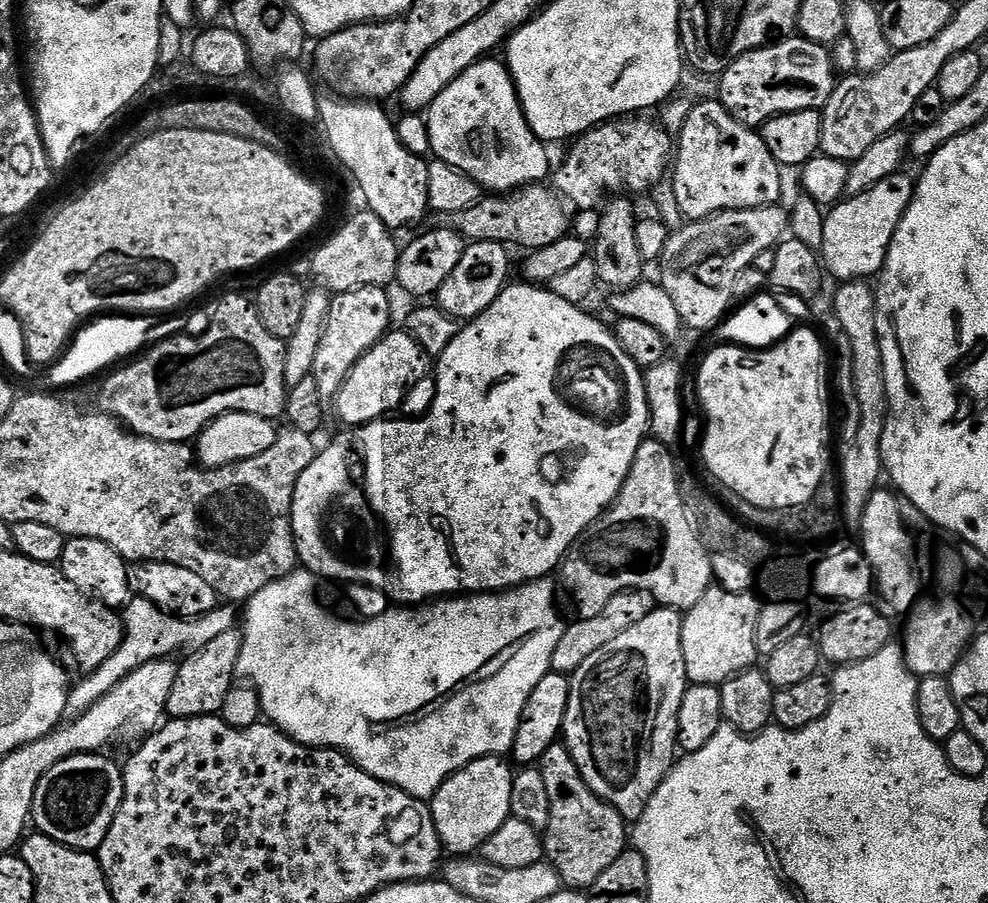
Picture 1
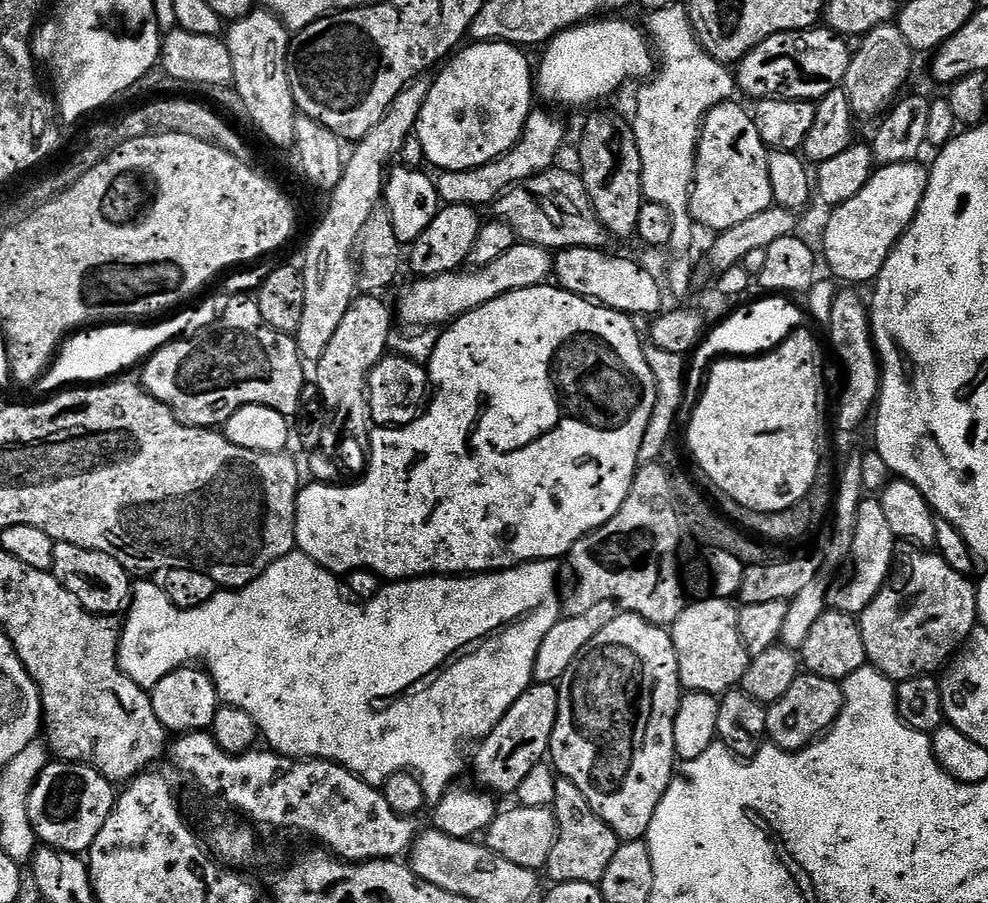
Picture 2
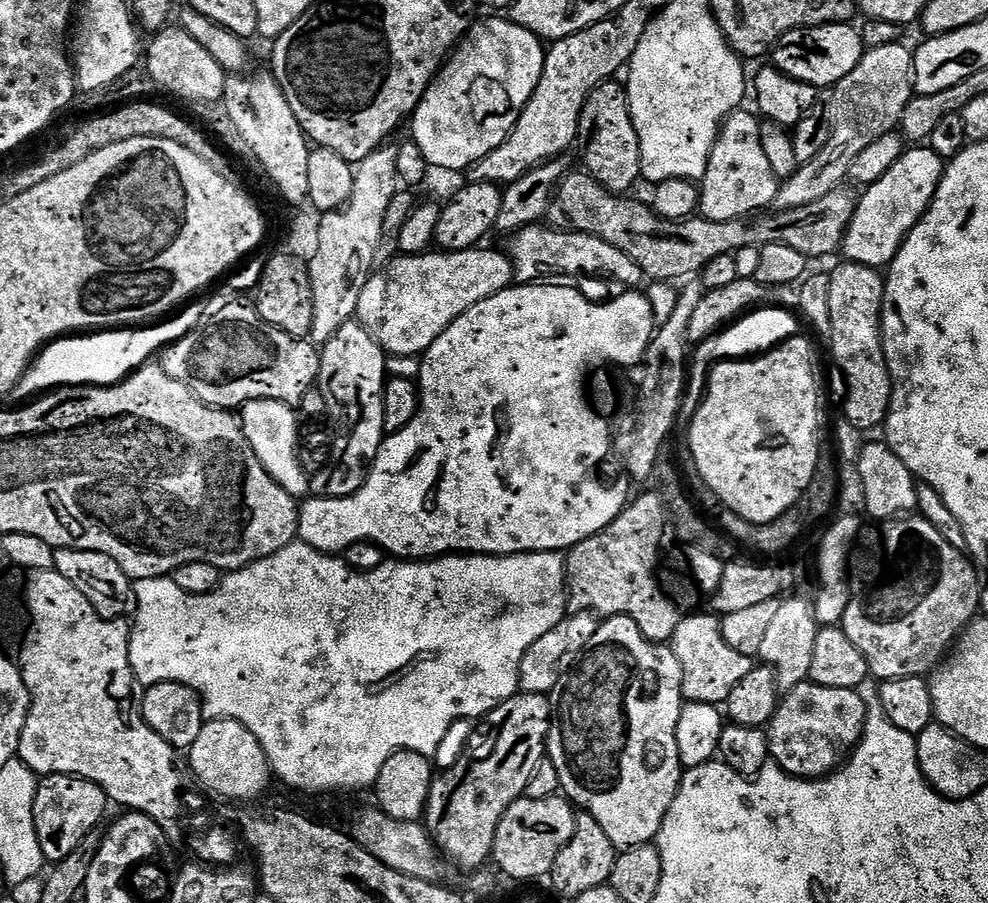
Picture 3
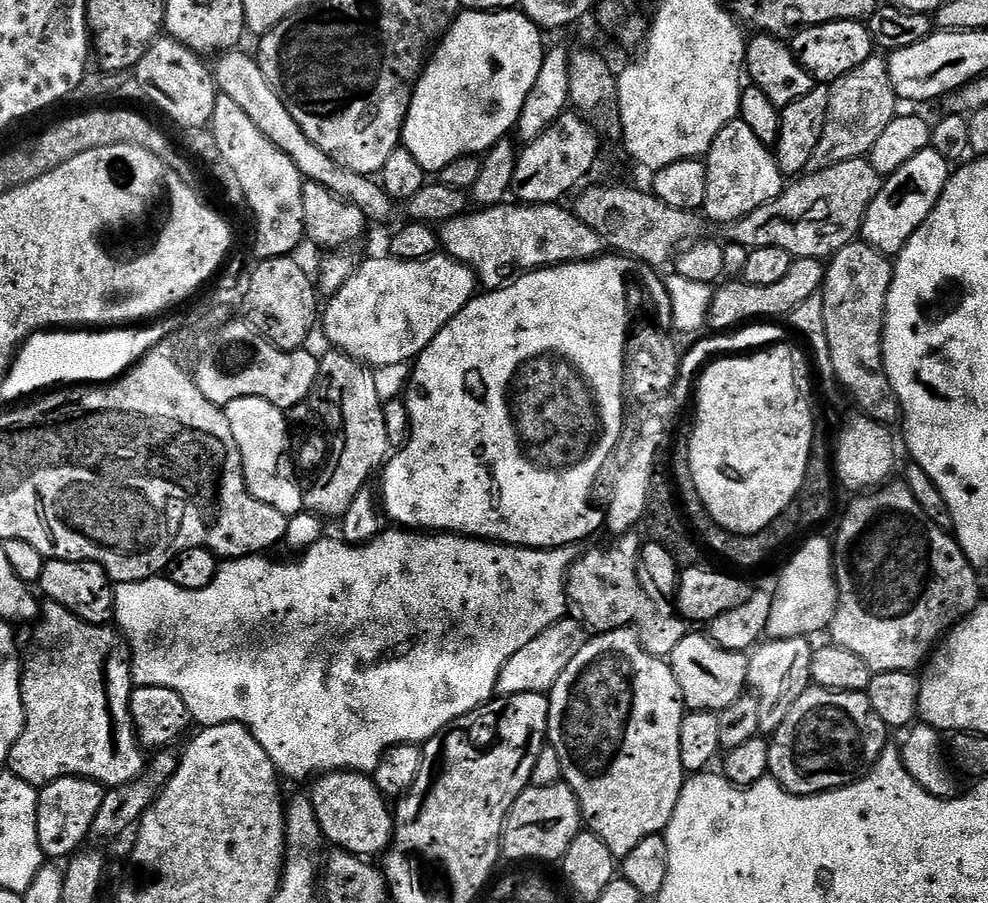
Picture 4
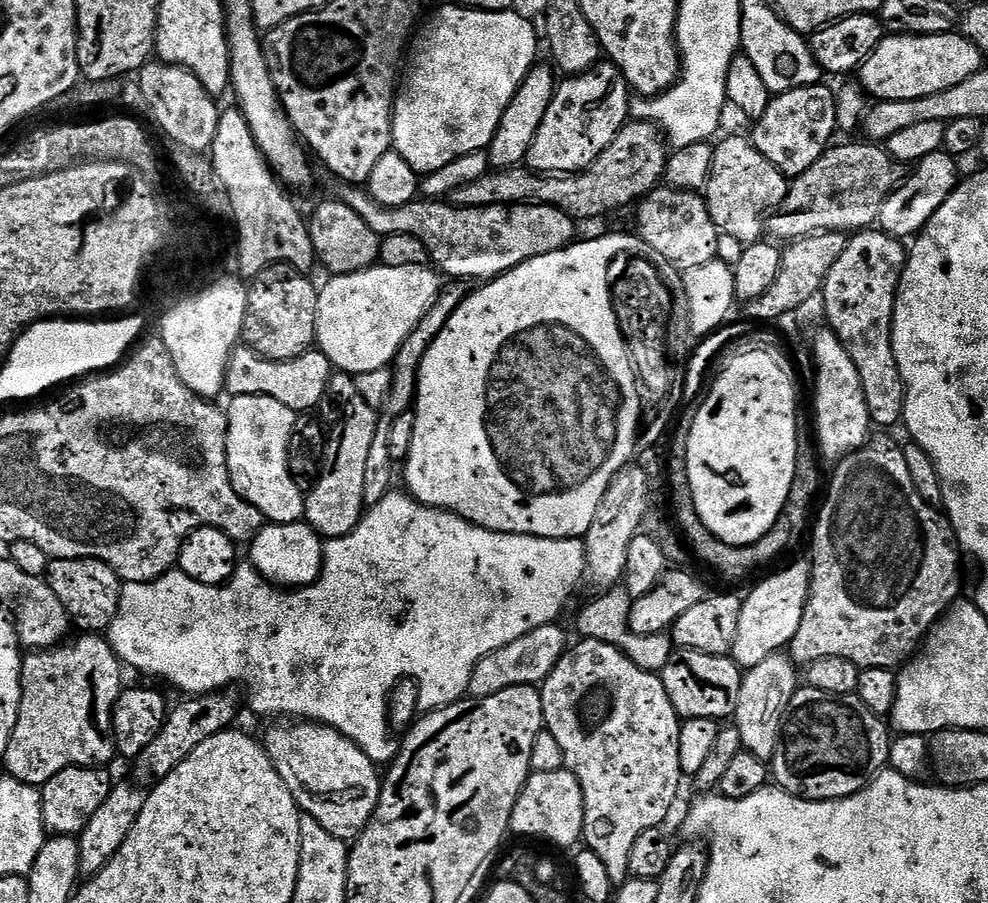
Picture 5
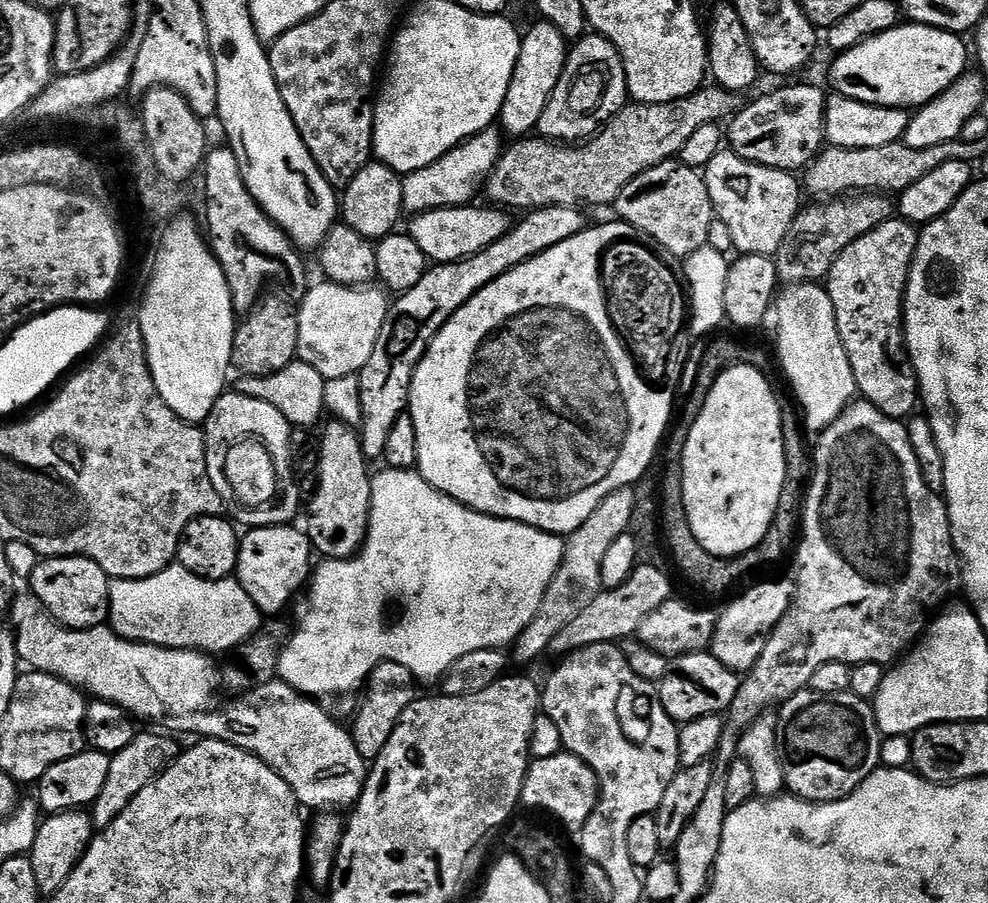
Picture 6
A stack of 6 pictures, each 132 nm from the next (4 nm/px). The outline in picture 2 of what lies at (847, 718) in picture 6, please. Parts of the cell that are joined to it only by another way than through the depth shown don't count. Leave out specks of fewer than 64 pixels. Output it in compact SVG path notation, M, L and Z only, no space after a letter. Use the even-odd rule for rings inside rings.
M801 674L794 686L790 686L790 690L786 690L786 694L782 694L776 704L767 705L767 739L780 748L785 748L787 752L807 748L832 727L832 723L839 718L843 705L844 689L837 681Z

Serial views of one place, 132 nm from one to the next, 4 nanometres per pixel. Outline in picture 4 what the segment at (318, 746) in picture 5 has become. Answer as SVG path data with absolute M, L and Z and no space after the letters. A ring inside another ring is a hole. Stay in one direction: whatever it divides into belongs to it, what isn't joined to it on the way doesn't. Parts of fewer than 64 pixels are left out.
M329 772L321 775L312 786L310 795L314 814L320 823L320 831L329 845L336 844L332 846L361 858L376 858L392 843L393 809L385 795L376 788L374 780L365 773Z

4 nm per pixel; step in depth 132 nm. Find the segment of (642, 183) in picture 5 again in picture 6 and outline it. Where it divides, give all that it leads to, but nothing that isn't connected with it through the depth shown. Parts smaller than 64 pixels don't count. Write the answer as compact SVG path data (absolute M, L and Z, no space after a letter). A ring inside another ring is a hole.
M701 86L687 100L675 100L665 104L629 103L613 120L608 121L595 136L580 142L557 142L543 138L520 138L501 151L494 170L486 181L486 193L493 205L505 209L524 208L535 210L550 206L566 206L580 208L584 204L611 205L622 194L622 190L638 174L658 166L663 160L679 157L682 146L698 130L698 126L724 122L738 108L737 97L722 87Z

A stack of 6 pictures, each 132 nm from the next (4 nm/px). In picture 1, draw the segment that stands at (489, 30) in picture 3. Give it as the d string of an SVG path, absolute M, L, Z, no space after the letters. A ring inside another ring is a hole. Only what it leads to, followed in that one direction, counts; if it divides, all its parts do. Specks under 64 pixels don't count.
M482 58L474 66L470 66L458 78L454 78L454 82L450 82L450 86L446 86L446 90L442 90L442 94L438 94L438 98L434 98L434 102L426 109L426 119L428 121L428 129L430 130L430 146L432 147L431 155L435 159L446 162L451 168L456 168L463 176L469 176L474 183L479 184L481 189L487 190L492 194L507 194L515 192L518 188L525 188L527 184L539 184L547 181L550 176L550 168L548 172L548 152L545 141L539 140L530 130L530 126L524 117L524 111L520 105L520 95L516 92L516 84L512 80L512 76L508 73L507 63L500 64L496 58Z

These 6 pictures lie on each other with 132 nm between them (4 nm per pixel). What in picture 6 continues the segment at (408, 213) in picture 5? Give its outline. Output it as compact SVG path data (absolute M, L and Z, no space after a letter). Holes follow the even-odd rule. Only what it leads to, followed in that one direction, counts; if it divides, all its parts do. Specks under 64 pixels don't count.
M461 206L458 208L435 208L429 212L418 212L411 217L412 220L406 228L407 235L414 238L414 242L418 242L422 254L428 256L429 261L436 264L449 264L455 260L465 260L474 254L478 254L482 250L486 250L486 246L490 246L494 242L498 242L498 238L502 238L508 233L510 227L509 213L501 210L496 206L487 206L488 208L476 208L477 206Z

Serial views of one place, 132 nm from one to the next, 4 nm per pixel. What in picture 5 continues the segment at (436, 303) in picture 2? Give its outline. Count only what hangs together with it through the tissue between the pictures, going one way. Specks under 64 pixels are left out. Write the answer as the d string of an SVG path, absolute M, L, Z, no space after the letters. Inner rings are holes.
M377 263L361 272L332 276L329 284L319 289L315 347L330 358L333 369L344 374L389 367L408 335L436 305L442 291L440 280L439 271L423 264L386 266Z

